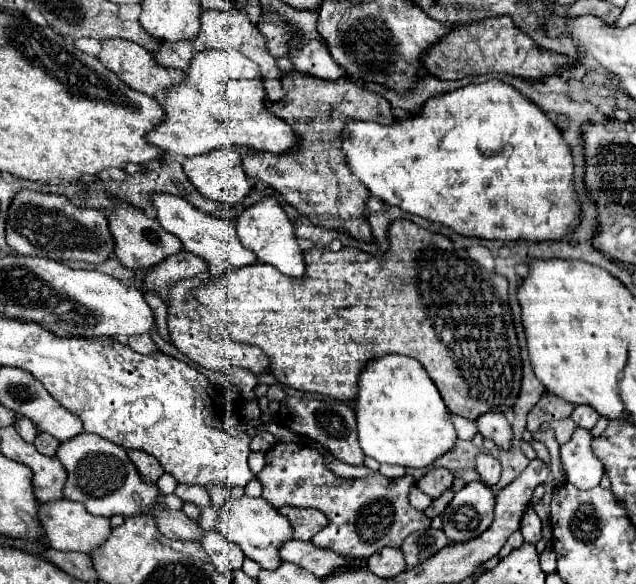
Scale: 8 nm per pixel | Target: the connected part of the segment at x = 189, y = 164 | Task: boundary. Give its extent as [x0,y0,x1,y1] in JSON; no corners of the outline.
[183,148,251,204]

